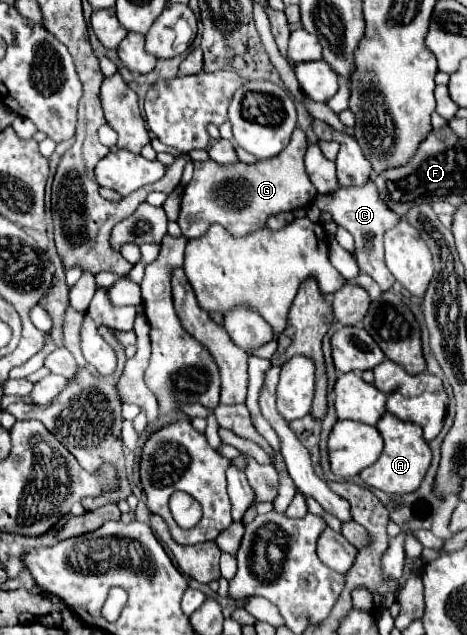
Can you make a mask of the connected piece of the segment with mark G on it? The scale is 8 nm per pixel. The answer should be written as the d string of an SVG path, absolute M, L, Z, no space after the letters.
M297 127L291 135L289 145L277 157L271 157L267 161L259 161L255 165L235 163L235 167L219 165L211 159L205 163L195 163L193 179L183 191L181 213L177 221L183 237L197 239L205 235L211 225L221 225L231 235L243 237L265 227L269 215L291 211L295 207L307 207L315 199L317 189L309 181L303 167L305 147L305 133Z

